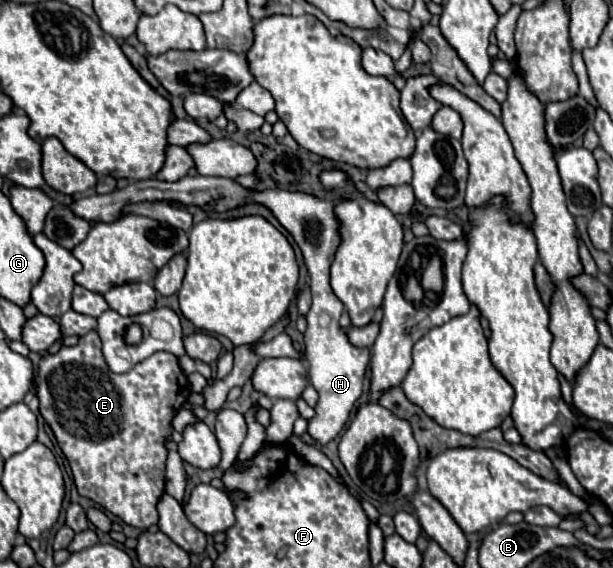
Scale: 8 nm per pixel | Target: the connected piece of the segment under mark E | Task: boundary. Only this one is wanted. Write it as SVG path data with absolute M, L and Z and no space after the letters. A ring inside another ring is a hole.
M90 331L82 335L74 347L62 347L56 355L44 355L38 365L38 375L40 383L36 395L40 399L40 413L50 425L66 459L70 461L78 493L104 507L106 511L122 519L126 525L144 531L150 525L156 525L156 505L166 489L166 439L172 437L172 417L176 409L180 409L190 397L190 383L180 371L178 357L160 351L150 355L150 359L138 363L138 367L132 367L130 373L116 375L110 371L102 355L102 343L98 333ZM114 459L124 459L126 469L114 471Z

